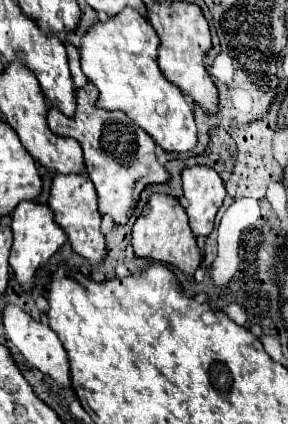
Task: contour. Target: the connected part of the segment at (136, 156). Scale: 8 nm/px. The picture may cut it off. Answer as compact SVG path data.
M86 83L82 89L76 89L76 113L72 117L66 117L60 109L50 107L48 111L48 125L56 135L74 137L84 151L84 165L86 173L90 175L92 183L98 191L98 209L100 213L108 213L114 217L116 223L126 223L134 207L140 199L140 193L146 185L152 183L166 183L168 173L166 169L156 161L154 147L156 143L152 137L134 125L132 119L128 119L122 111L104 111L98 109L94 103L98 99L98 89L94 83Z

